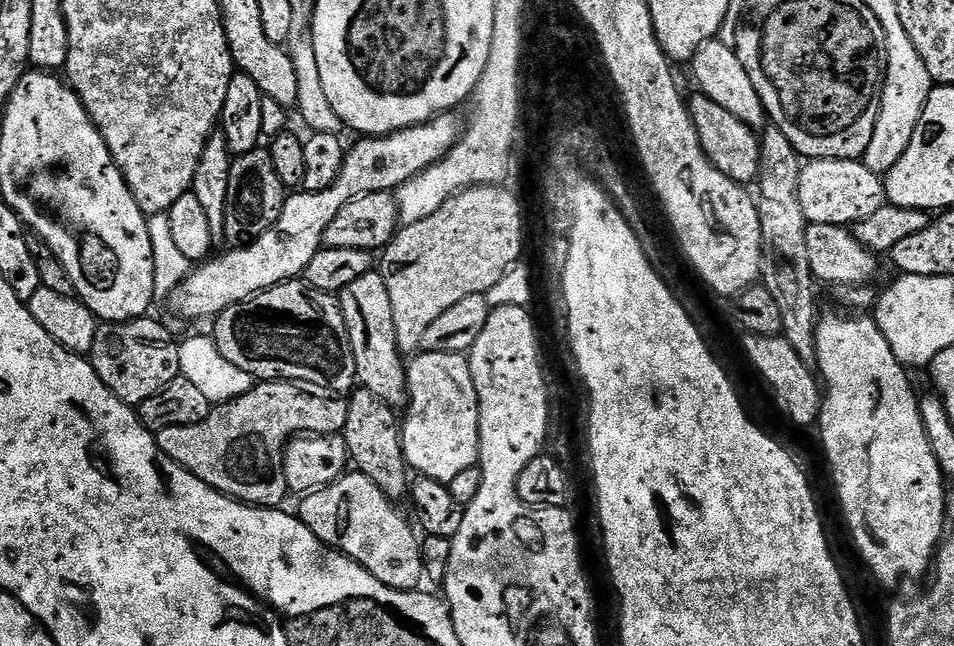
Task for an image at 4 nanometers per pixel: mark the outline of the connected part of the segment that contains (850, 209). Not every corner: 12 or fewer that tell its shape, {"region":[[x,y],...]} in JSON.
{"region":[[808,160],[809,224],[854,226],[886,203],[860,160]]}

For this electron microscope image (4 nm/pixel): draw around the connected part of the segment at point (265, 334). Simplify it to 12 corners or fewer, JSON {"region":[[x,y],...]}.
{"region":[[285,280],[215,317],[257,381],[357,387],[339,299]]}

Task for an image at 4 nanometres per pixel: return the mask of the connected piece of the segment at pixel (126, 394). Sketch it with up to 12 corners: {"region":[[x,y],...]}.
{"region":[[153,318],[104,322],[92,368],[139,406],[180,375],[180,345]]}

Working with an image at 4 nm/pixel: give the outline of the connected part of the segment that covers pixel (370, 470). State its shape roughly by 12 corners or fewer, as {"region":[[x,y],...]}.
{"region":[[357,387],[343,435],[355,471],[386,494],[410,476],[402,420]]}

